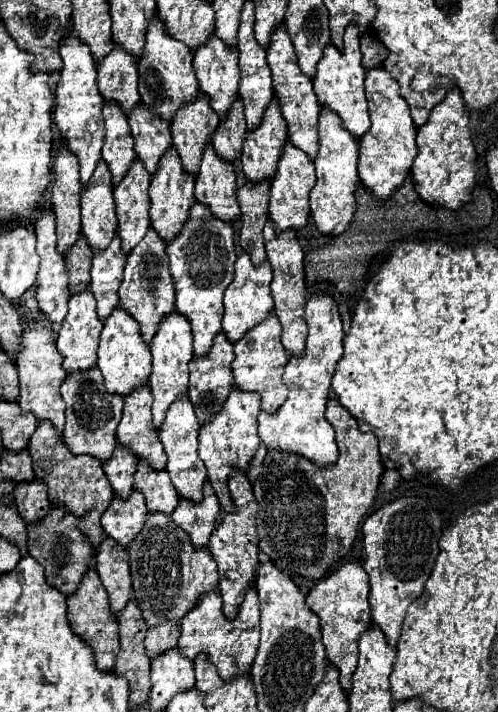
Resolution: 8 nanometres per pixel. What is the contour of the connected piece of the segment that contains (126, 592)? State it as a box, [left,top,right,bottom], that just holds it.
[96,537,132,617]

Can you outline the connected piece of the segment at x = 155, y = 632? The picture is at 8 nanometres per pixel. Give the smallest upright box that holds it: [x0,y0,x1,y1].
[144,621,180,659]

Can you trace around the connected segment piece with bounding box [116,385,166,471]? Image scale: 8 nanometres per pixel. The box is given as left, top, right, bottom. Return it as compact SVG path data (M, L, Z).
M138 387L128 397L124 397L124 415L118 425L118 443L130 449L138 459L148 461L156 471L166 465L166 455L158 439L158 431L152 425L152 393L150 389Z

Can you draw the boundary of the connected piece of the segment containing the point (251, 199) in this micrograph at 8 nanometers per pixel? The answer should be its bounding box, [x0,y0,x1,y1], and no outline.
[238,181,268,265]

